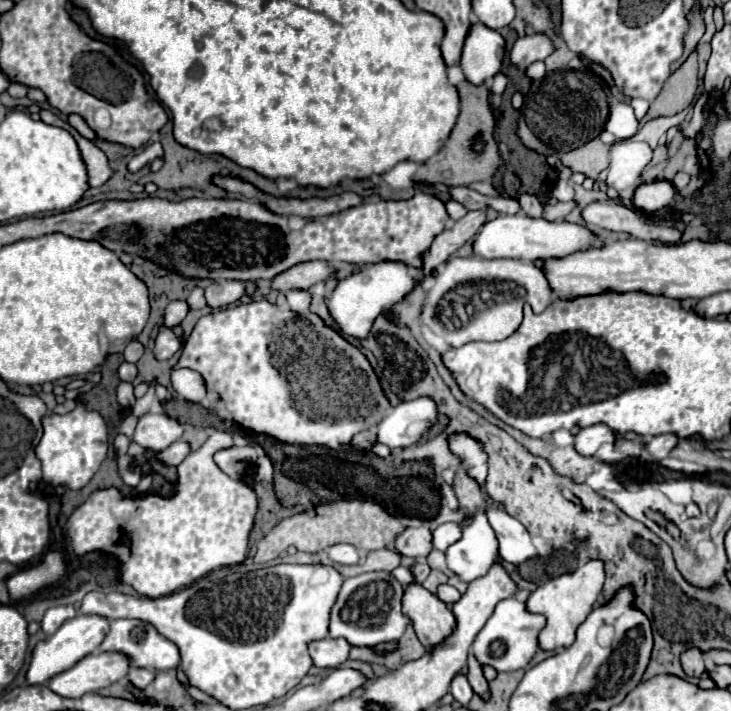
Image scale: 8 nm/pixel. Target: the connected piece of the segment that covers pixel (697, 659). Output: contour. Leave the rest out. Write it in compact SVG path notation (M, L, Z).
M686 650L686 652L682 652L680 662L682 662L682 670L688 676L700 676L704 672L704 658L702 658L700 650Z

